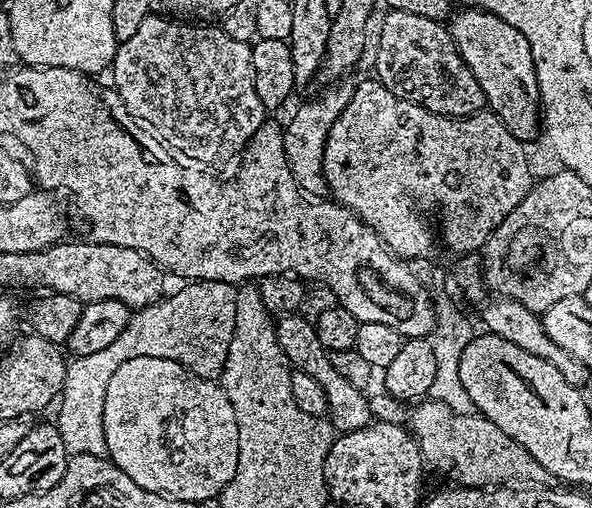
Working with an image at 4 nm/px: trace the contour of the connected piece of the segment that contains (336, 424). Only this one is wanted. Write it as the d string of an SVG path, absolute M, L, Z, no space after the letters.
M300 313L286 314L276 323L277 339L281 344L281 350L290 363L298 362L300 373L319 380L325 395L329 400L328 421L332 429L337 432L346 430L358 430L370 425L374 421L372 410L369 407L369 398L347 380L347 376L339 374L339 368L335 368L330 351L325 349L324 344L319 340L316 325Z

